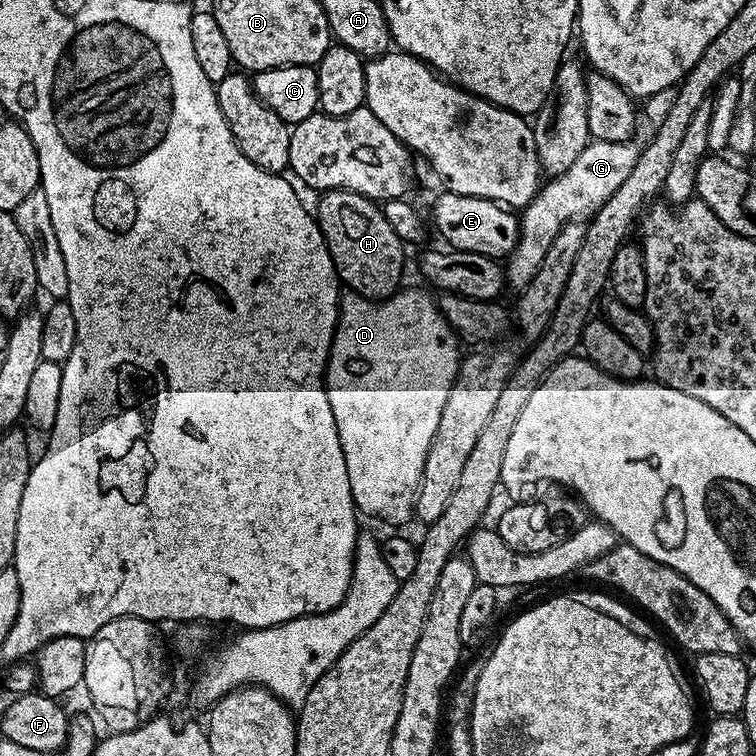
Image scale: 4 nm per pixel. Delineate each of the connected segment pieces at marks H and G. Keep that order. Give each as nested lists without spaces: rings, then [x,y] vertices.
[[[334,188],[323,193],[324,201],[318,211],[318,223],[324,241],[332,255],[336,267],[336,275],[345,289],[362,294],[366,300],[382,301],[393,296],[401,287],[400,279],[404,276],[404,251],[406,245],[403,240],[394,234],[390,222],[386,222],[383,207],[377,201],[366,198],[348,188]]]
[[[635,139],[623,140],[622,142],[602,142],[601,140],[592,140],[582,154],[578,154],[577,160],[570,165],[570,170],[566,174],[558,174],[551,177],[536,193],[535,198],[528,203],[522,210],[520,221],[520,237],[514,246],[514,250],[506,258],[506,284],[509,289],[513,288],[516,294],[523,292],[526,286],[538,274],[538,266],[542,266],[542,258],[546,258],[546,250],[550,250],[550,242],[558,238],[562,226],[566,226],[570,221],[584,217],[591,217],[592,213],[597,212],[626,182],[626,177],[630,175],[630,170],[634,170],[634,162],[638,162],[640,157],[641,145]]]

